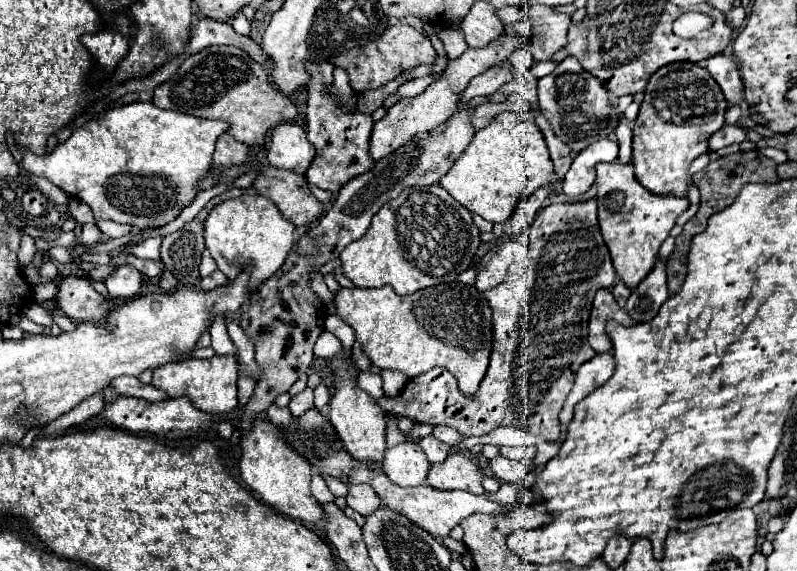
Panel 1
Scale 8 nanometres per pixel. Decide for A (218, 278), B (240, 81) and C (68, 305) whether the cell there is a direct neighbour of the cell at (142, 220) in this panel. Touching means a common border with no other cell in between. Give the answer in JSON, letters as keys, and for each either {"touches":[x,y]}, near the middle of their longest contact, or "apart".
{"A":"apart","B":{"touches":[192,115]},"C":"apart"}

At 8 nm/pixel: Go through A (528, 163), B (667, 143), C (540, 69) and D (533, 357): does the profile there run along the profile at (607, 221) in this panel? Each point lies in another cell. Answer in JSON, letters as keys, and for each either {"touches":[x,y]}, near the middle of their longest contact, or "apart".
{"A":"apart","B":{"touches":[648,189]},"C":"apart","D":{"touches":[604,241]}}

